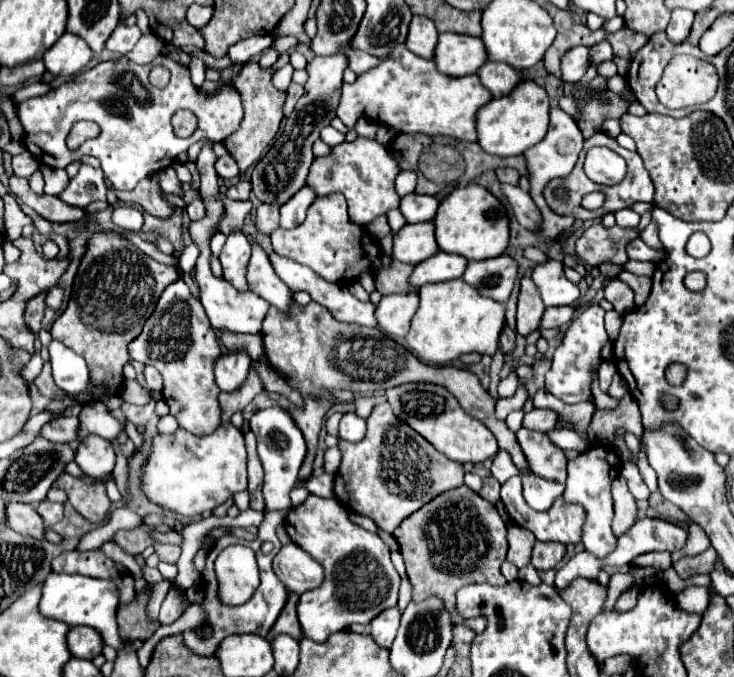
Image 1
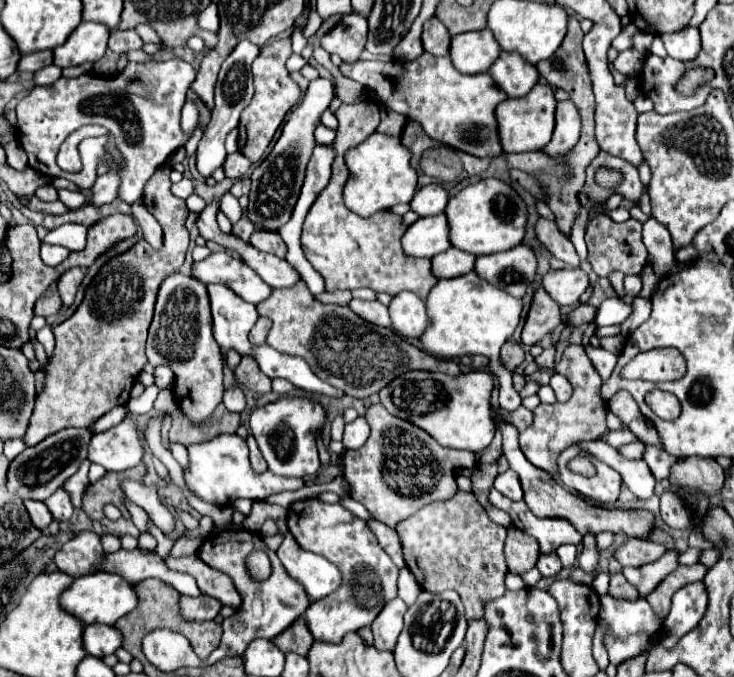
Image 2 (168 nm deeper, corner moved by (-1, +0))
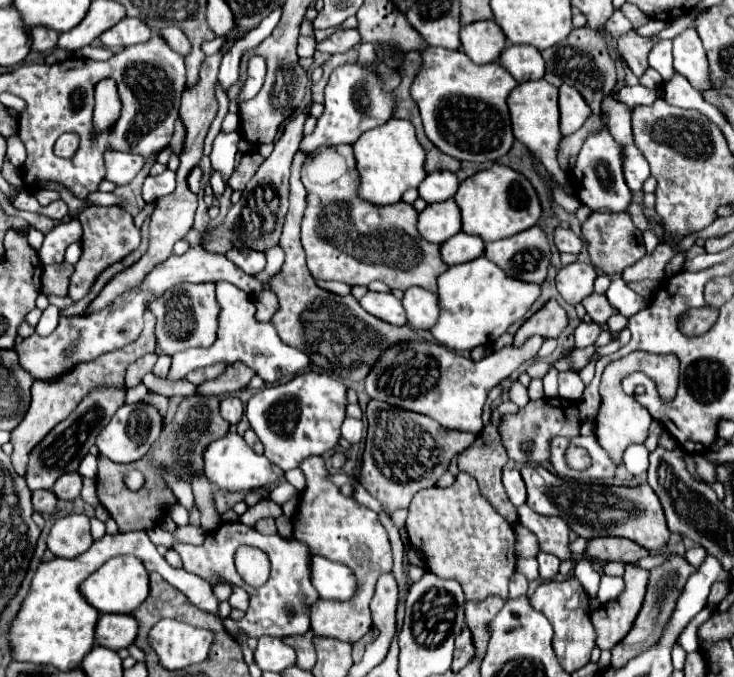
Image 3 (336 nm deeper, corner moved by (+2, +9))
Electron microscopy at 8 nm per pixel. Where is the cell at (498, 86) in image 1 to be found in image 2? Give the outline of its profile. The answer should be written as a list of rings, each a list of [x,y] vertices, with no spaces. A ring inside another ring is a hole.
[[[503,51],[499,59],[491,65],[489,75],[509,97],[527,95],[539,81],[539,71],[535,65],[525,63],[521,55]]]

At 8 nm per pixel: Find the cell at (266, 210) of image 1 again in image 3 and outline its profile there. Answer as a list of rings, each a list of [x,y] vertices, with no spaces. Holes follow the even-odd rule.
[[[276,244],[276,246],[272,246],[272,248],[266,248],[266,270],[264,270],[264,274],[258,274],[258,278],[260,278],[260,282],[266,282],[268,278],[272,278],[278,270],[280,270],[280,266],[282,266],[282,262],[284,262],[284,252],[280,250],[280,246]]]

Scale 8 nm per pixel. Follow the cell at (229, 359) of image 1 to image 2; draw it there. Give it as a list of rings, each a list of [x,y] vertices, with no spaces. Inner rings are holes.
[[[231,387],[225,391],[223,395],[223,405],[227,407],[227,411],[231,413],[241,413],[245,409],[245,395],[243,395],[243,389],[241,387]]]

